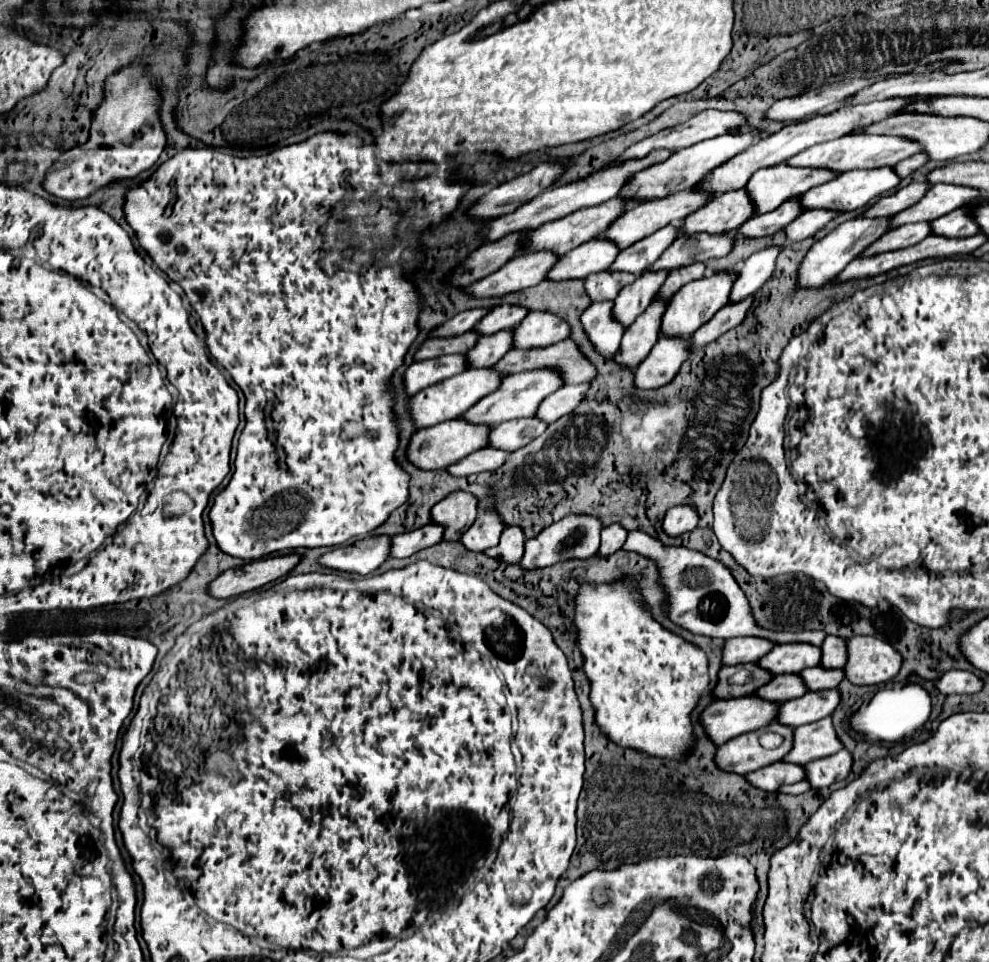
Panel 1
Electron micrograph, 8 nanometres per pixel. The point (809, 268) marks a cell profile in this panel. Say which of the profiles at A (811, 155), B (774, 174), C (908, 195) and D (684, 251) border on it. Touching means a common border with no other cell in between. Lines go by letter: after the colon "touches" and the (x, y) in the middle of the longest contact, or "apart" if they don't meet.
A: apart
B: apart
C: touches (874, 218)
D: apart

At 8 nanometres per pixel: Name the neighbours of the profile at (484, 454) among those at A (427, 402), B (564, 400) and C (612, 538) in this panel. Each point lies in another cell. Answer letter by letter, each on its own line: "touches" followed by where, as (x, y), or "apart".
A: apart
B: apart
C: apart

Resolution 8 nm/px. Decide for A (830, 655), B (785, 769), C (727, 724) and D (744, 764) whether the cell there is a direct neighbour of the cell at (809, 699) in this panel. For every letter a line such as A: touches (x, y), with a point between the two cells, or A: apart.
A: apart
B: apart
C: touches (776, 712)
D: touches (783, 724)

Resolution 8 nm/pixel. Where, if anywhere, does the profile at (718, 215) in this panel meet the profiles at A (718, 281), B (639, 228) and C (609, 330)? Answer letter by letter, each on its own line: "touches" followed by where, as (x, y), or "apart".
A: apart
B: touches (694, 211)
C: apart

